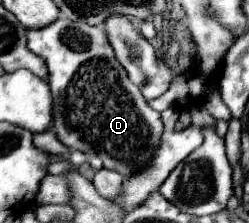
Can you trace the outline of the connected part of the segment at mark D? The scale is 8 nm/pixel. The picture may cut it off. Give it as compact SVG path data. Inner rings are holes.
M60 18L52 22L52 26L28 30L28 48L48 64L48 84L54 96L54 130L64 146L68 146L70 150L98 154L104 162L104 168L118 170L118 174L122 174L124 178L130 178L132 174L138 174L152 164L152 156L160 146L160 134L164 132L160 112L150 108L140 90L130 82L124 66L120 66L118 58L114 56L108 34L104 34L104 26L90 26L86 22Z

